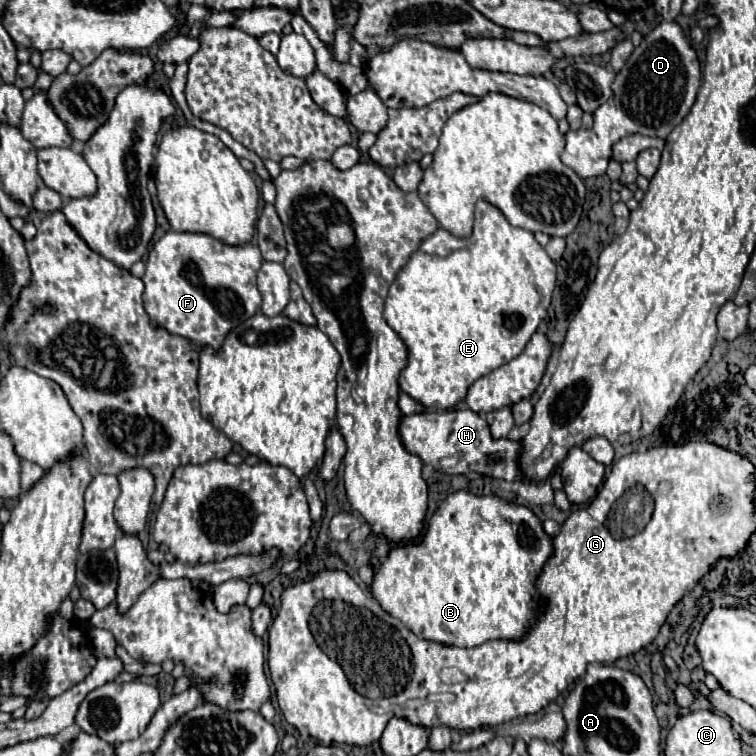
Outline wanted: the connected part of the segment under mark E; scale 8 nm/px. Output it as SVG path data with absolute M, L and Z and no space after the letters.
M479 200L475 208L473 234L459 238L439 228L399 270L385 300L385 320L403 338L409 350L409 364L401 372L399 386L427 410L447 410L461 402L469 386L507 364L523 352L531 336L547 316L555 288L557 268L545 248L525 228L515 228L499 208Z

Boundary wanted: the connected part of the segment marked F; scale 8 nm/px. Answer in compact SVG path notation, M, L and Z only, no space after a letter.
M171 230L153 244L145 264L143 302L151 322L193 340L199 348L205 344L219 348L231 328L261 308L257 272L263 258L261 250L251 242L229 246L209 234Z

